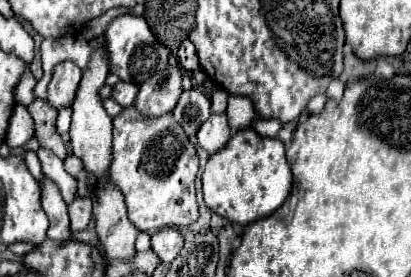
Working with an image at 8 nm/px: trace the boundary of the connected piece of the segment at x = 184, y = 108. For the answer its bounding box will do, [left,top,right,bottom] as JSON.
[172,88,210,136]

